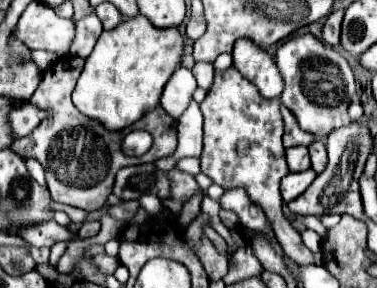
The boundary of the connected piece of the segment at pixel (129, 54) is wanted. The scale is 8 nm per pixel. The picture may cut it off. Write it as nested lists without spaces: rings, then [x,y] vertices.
[[[135,16],[129,20],[123,20],[115,30],[105,30],[93,52],[85,58],[85,68],[77,80],[77,86],[73,90],[73,104],[77,106],[77,110],[97,122],[101,122],[107,130],[123,130],[127,126],[131,126],[133,122],[137,122],[145,112],[153,110],[159,104],[163,86],[167,84],[167,80],[171,78],[171,74],[175,72],[177,62],[183,56],[183,42],[185,38],[181,36],[181,32],[177,28],[155,28],[153,24],[149,24],[149,20],[145,16]]]

